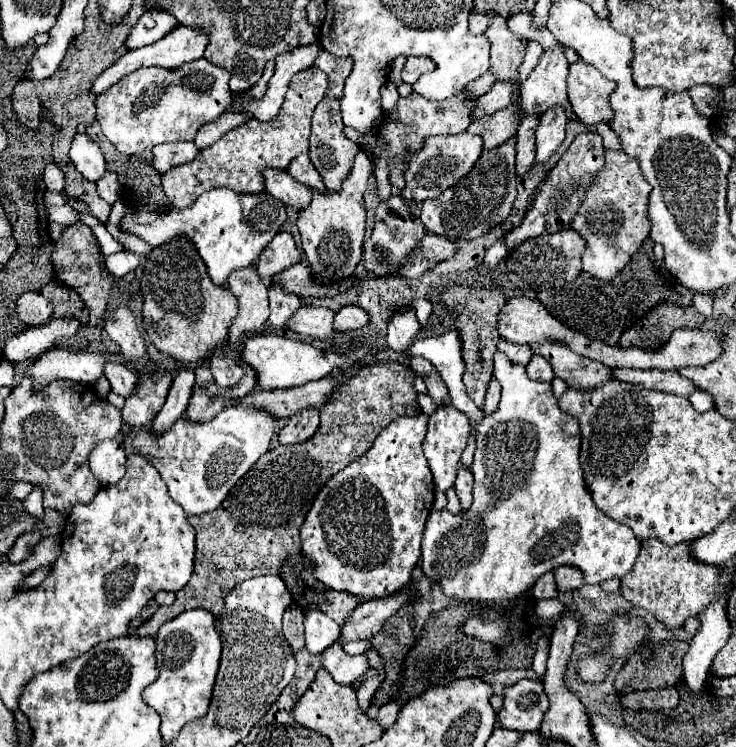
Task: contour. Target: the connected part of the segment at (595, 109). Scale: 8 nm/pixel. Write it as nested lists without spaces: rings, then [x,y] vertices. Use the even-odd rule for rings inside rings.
[[[576,61],[570,65],[568,73],[568,97],[572,103],[574,115],[584,125],[598,125],[598,123],[612,123],[612,105],[610,93],[614,93],[616,83],[602,77],[586,61]]]

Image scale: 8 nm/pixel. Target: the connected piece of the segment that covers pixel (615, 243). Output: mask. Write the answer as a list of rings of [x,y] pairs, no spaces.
[[[606,151],[606,167],[598,173],[596,183],[586,191],[586,199],[580,205],[576,217],[570,221],[570,227],[576,229],[586,241],[588,247],[584,251],[584,271],[594,275],[596,279],[610,281],[618,275],[620,269],[630,261],[630,257],[638,251],[640,243],[648,237],[650,221],[648,221],[648,195],[650,195],[650,183],[644,179],[640,165],[636,159],[628,157],[624,151]]]

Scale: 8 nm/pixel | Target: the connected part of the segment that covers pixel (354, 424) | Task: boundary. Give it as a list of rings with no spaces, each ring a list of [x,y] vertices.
[[[388,359],[388,361],[380,361],[376,365],[362,367],[348,383],[344,383],[344,389],[340,389],[340,393],[336,393],[336,397],[332,397],[332,401],[328,401],[328,405],[320,407],[322,423],[320,423],[318,433],[312,439],[308,439],[306,443],[300,443],[300,445],[278,445],[278,447],[270,449],[232,487],[232,493],[228,493],[228,497],[224,499],[224,505],[220,505],[220,509],[216,509],[212,513],[204,513],[200,517],[190,517],[188,521],[196,529],[196,557],[194,557],[192,577],[190,577],[188,585],[184,589],[180,589],[180,593],[176,593],[176,601],[170,607],[160,607],[144,625],[140,625],[136,629],[136,633],[156,637],[158,629],[166,621],[174,619],[176,615],[180,615],[188,609],[206,609],[218,617],[224,607],[224,597],[240,581],[246,581],[246,579],[258,577],[258,575],[280,575],[280,569],[284,567],[286,559],[302,553],[300,527],[302,527],[306,513],[312,507],[312,499],[316,497],[320,487],[324,487],[324,483],[330,477],[334,477],[338,471],[342,471],[346,465],[350,465],[356,457],[364,455],[372,447],[378,433],[388,423],[392,423],[398,417],[422,413],[412,381],[414,381],[414,375],[400,361]]]

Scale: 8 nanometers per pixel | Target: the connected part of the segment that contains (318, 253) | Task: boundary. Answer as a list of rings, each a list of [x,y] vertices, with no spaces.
[[[358,153],[350,175],[344,179],[342,189],[336,193],[312,191],[312,203],[298,215],[296,225],[302,235],[302,249],[310,263],[312,277],[322,285],[340,283],[352,277],[356,265],[362,261],[362,241],[366,229],[366,209],[362,199],[370,175],[372,161],[368,161],[366,153]]]

